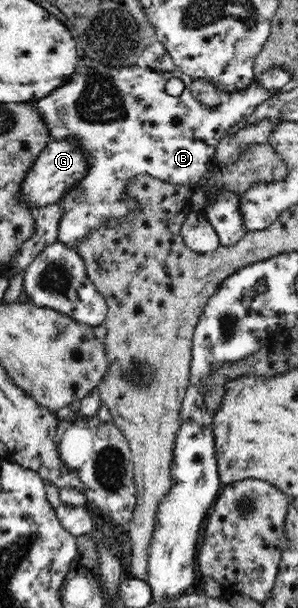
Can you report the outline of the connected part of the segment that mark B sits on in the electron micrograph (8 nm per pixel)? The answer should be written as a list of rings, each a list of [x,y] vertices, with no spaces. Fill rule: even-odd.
[[[83,58],[79,64],[76,64],[75,72],[69,82],[35,102],[44,117],[49,133],[52,134],[51,140],[75,136],[91,155],[91,168],[88,169],[87,176],[63,200],[57,202],[63,209],[63,218],[59,222],[58,230],[59,242],[66,244],[69,248],[75,248],[77,243],[81,242],[81,238],[85,238],[85,234],[89,234],[89,230],[97,228],[97,222],[105,222],[105,218],[121,218],[121,214],[125,214],[125,210],[129,210],[129,202],[117,202],[117,198],[121,198],[121,186],[125,186],[125,182],[129,182],[129,178],[133,178],[133,174],[141,173],[164,179],[165,182],[203,185],[207,191],[207,205],[203,212],[216,230],[217,236],[220,238],[220,245],[231,246],[244,237],[247,230],[243,228],[242,218],[238,214],[239,195],[224,188],[221,188],[219,192],[212,192],[205,180],[210,177],[210,170],[216,169],[216,148],[221,138],[226,136],[227,129],[239,122],[245,122],[246,118],[249,118],[249,115],[257,108],[258,103],[262,103],[279,91],[263,88],[256,78],[247,89],[241,90],[239,93],[224,95],[223,103],[209,108],[203,106],[192,96],[189,90],[191,82],[192,79],[185,79],[184,74],[178,70],[153,72],[151,68],[139,64],[113,68],[95,62],[93,59]],[[169,78],[183,79],[184,91],[178,97],[167,94],[165,84]]]

